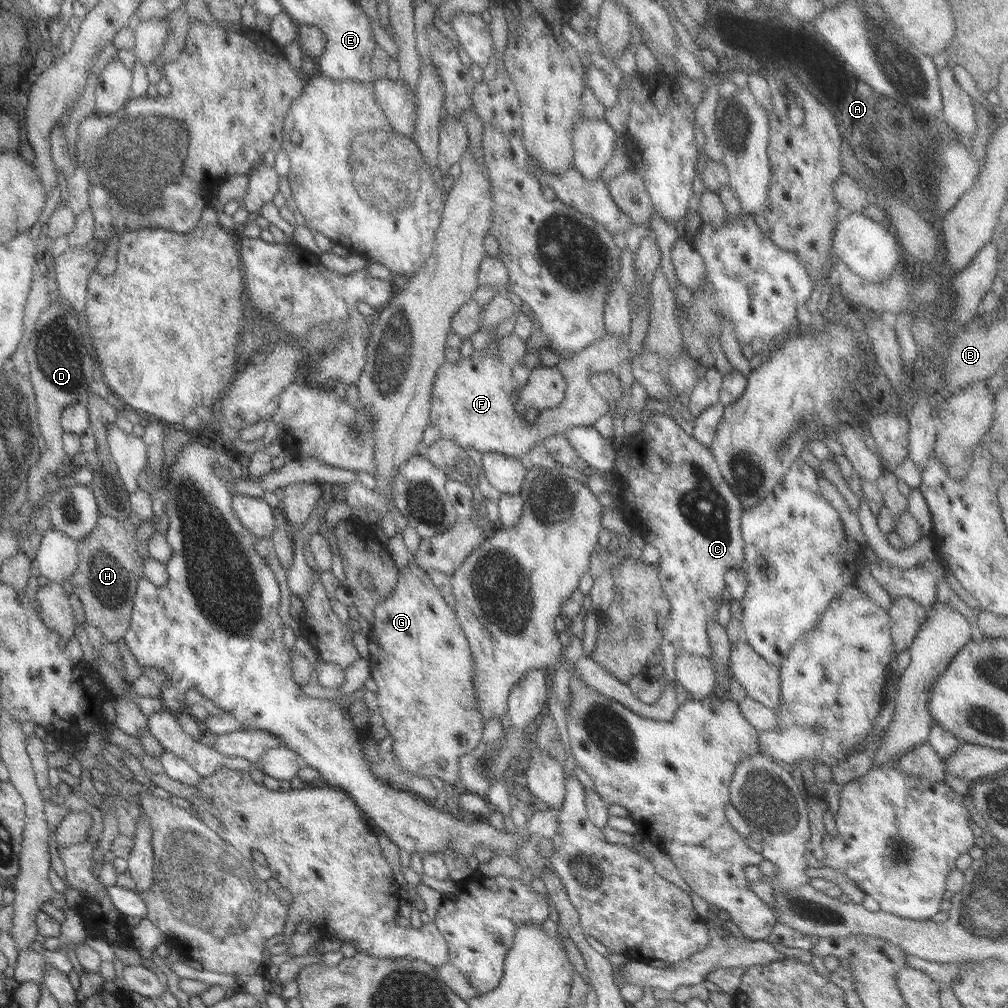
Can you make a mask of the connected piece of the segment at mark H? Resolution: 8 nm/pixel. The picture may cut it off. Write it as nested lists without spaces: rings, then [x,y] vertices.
[[[99,514],[93,531],[76,541],[76,569],[68,578],[72,593],[81,602],[86,624],[95,626],[111,643],[127,630],[135,586],[142,576],[142,559],[135,551],[134,530],[128,519],[119,521]]]

